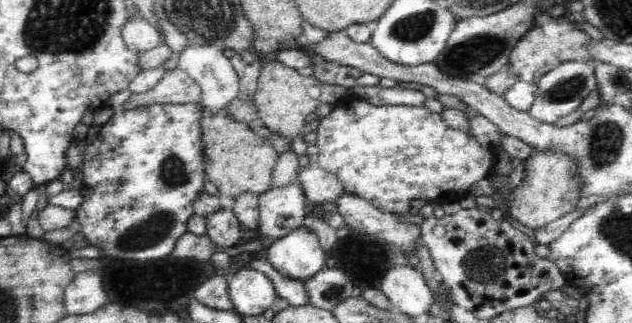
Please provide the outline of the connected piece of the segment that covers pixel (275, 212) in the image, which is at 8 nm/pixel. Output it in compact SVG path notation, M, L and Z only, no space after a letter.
M297 180L284 188L270 189L259 195L258 236L261 244L267 240L278 240L302 227L306 203Z

